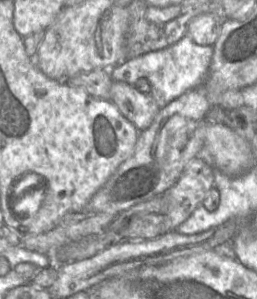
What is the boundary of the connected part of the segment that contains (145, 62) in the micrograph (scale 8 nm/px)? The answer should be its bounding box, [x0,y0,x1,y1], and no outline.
[110,35,213,107]

